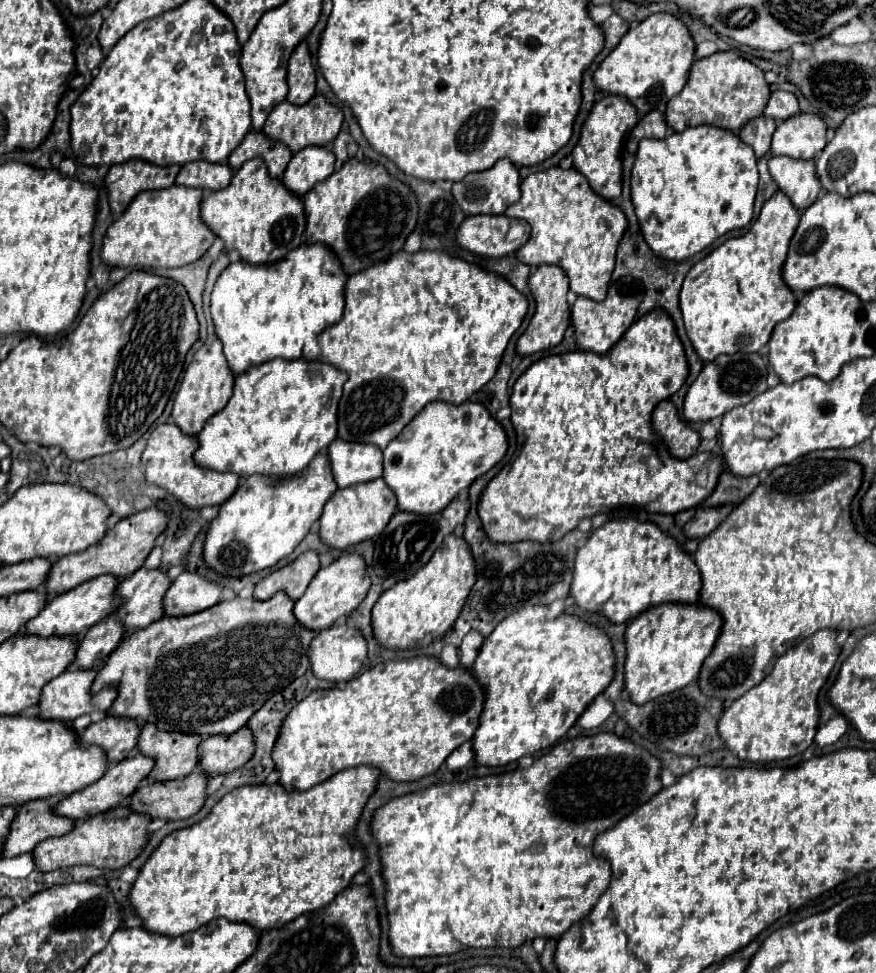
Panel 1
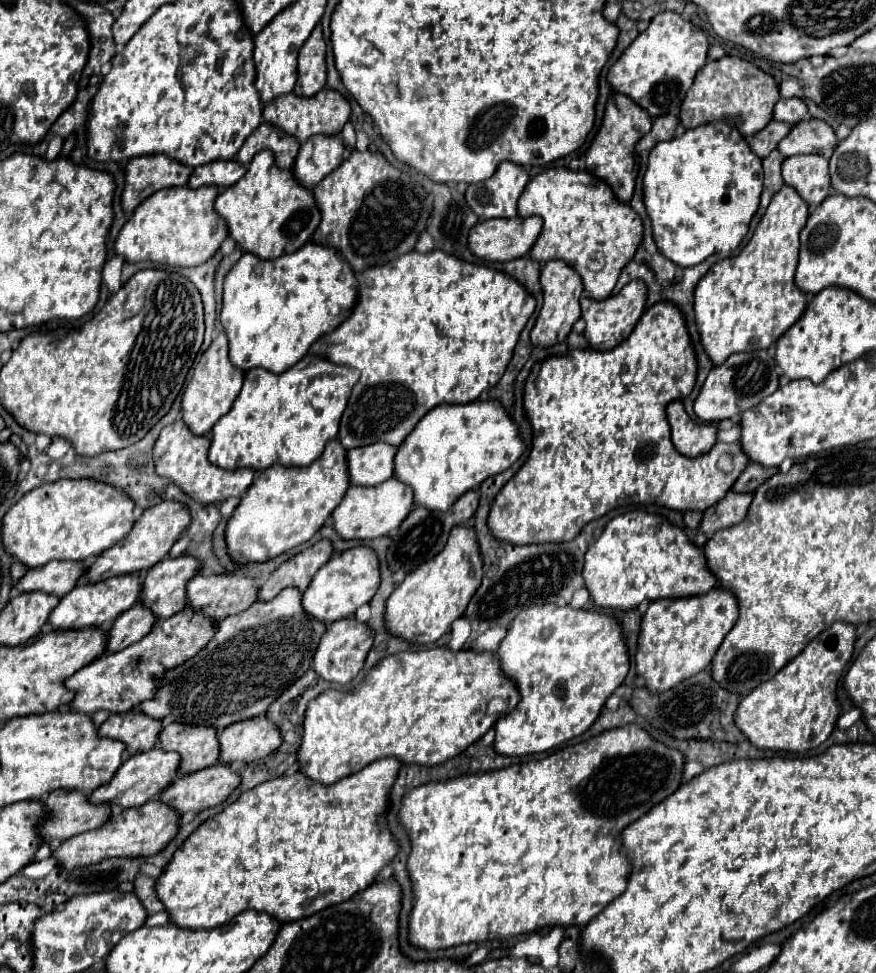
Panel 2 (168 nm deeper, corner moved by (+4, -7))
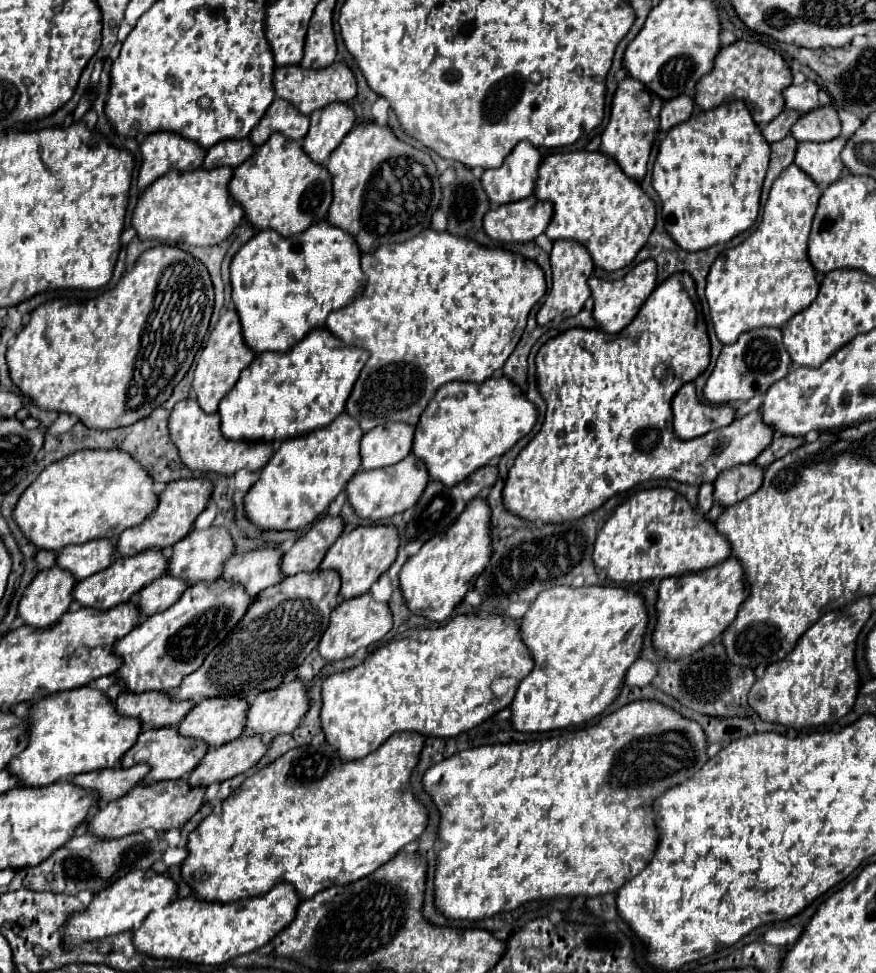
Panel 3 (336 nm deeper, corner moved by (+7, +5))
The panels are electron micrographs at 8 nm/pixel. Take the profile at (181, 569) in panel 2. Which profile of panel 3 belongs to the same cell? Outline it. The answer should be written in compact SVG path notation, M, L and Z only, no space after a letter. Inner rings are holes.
M208 527L208 529L192 529L182 541L174 545L172 557L168 561L168 575L186 579L190 583L198 581L214 581L220 579L220 567L224 567L224 559L234 555L234 541L224 527Z

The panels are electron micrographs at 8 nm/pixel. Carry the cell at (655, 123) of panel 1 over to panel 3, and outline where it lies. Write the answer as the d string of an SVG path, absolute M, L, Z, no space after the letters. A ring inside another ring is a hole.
M680 95L676 99L670 99L660 113L660 127L662 131L672 129L674 125L690 119L690 115L694 113L694 99L688 95Z

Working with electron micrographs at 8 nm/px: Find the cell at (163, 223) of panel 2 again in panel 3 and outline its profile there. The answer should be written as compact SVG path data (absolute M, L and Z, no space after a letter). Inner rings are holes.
M232 167L216 169L194 169L194 171L170 171L152 183L134 209L132 225L140 239L156 239L162 243L178 245L216 245L222 243L240 225L244 209L236 205L228 193L228 183L232 179Z

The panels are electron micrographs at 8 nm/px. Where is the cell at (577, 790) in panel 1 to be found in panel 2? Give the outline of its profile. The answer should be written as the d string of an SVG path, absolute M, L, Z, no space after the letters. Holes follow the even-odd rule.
M625 725L541 761L413 789L403 797L397 813L411 841L407 873L415 903L409 913L409 943L437 951L473 941L505 941L543 927L587 925L627 885L631 867L615 837L681 785L683 763L679 751L653 741L637 725Z

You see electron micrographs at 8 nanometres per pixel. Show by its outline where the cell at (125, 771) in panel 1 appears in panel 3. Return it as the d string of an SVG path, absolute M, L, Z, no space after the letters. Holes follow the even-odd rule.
M158 727L158 729L146 729L140 733L136 745L124 755L122 767L132 767L136 763L146 763L150 765L150 773L142 781L142 785L150 785L156 781L166 781L166 779L180 779L192 773L196 765L202 761L202 757L208 753L208 745L202 743L200 739L190 739L182 737L176 727Z

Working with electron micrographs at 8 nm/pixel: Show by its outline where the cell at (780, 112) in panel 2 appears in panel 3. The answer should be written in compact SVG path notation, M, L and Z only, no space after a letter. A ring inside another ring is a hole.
M804 81L802 85L790 85L784 91L786 107L796 109L800 113L808 113L818 107L818 91L820 87L814 81Z

